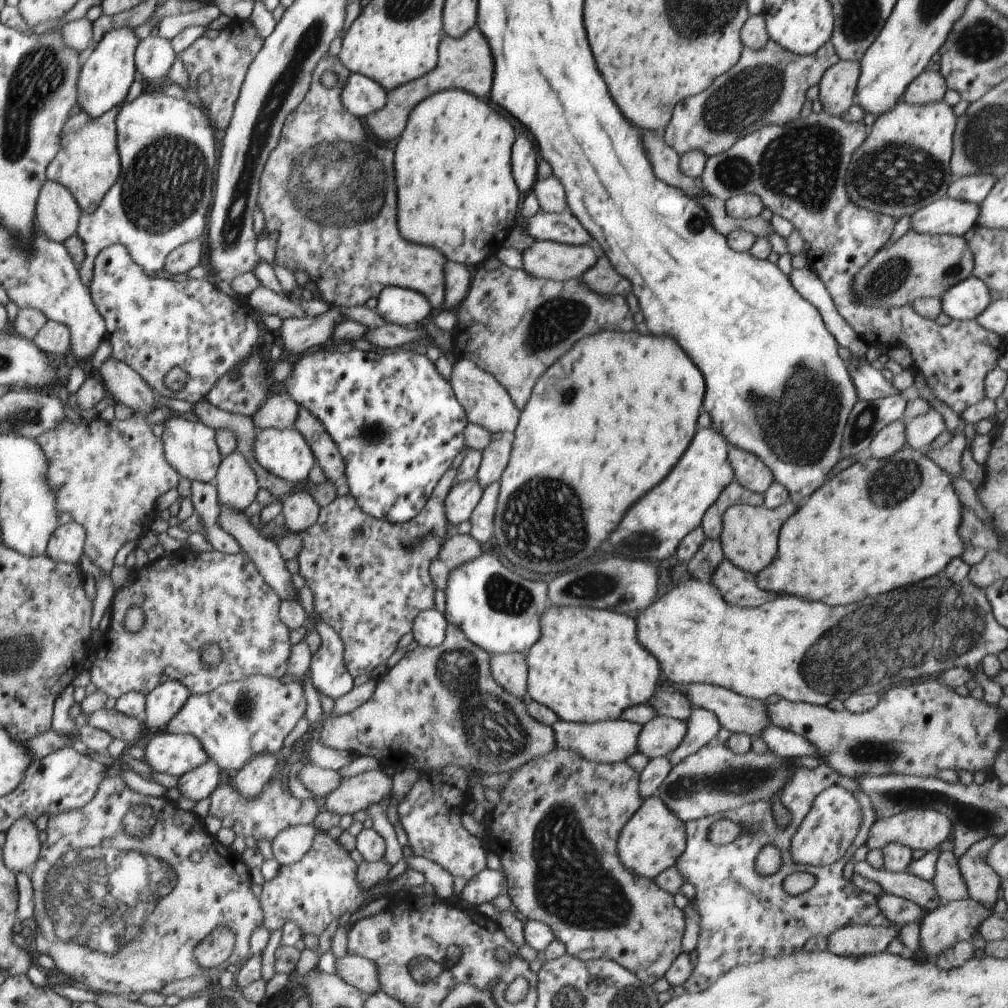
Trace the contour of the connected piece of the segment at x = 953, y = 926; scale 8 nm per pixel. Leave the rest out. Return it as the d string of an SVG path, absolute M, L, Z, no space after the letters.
M966 898L963 900L956 900L956 901L951 901L948 903L942 904L938 909L935 909L934 911L931 911L930 913L927 913L923 921L921 922L921 928L920 928L920 951L924 953L925 958L924 959L918 959L917 956L914 956L913 958L916 958L916 960L934 960L935 957L938 957L944 950L948 948L952 948L953 945L956 945L958 942L963 942L963 941L971 941L973 938L972 935L974 932L977 931L979 928L979 925L990 915L992 915L994 910L992 909L986 909L983 908L983 905L980 905L978 902L975 902L974 900L971 900L970 898Z

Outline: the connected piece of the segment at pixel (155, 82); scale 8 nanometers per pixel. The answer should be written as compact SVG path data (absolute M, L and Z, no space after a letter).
M160 35L144 38L136 52L136 65L148 92L168 84L167 74L176 56L170 39Z

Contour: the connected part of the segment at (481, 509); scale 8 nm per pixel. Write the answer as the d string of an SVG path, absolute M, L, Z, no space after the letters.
M493 483L483 490L483 496L480 503L476 506L470 524L472 530L469 533L473 540L480 545L486 544L494 537L494 518L497 510L497 497L499 496L499 484Z

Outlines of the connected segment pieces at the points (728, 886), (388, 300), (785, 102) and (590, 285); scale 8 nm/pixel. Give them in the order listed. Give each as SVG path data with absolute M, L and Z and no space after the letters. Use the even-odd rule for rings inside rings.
M821 762L818 768L810 770L810 768L793 768L793 776L786 784L784 791L780 794L779 799L782 801L786 810L790 812L792 818L787 826L780 827L776 824L776 818L771 811L772 804L767 801L757 801L746 804L737 810L720 812L716 816L706 816L697 820L688 821L685 824L686 834L686 849L676 862L675 868L682 874L686 883L691 883L696 888L696 896L693 898L693 904L700 913L700 935L698 936L698 944L696 952L696 965L693 969L693 974L690 979L683 985L687 993L701 992L708 989L716 980L738 964L744 964L748 960L760 960L764 956L789 956L795 954L798 950L806 945L810 938L816 936L830 937L840 928L852 926L872 926L872 927L890 927L892 922L886 918L879 908L877 897L872 893L866 893L855 887L852 881L847 881L843 878L843 869L853 859L858 848L867 844L867 839L870 835L872 826L877 821L877 815L874 811L871 799L868 794L860 789L858 782L836 773L832 768L829 768L825 762ZM833 785L839 785L845 790L856 796L858 802L863 808L863 824L859 830L859 834L855 842L850 846L847 855L839 862L828 865L826 867L812 867L811 865L798 866L791 860L790 844L792 836L798 831L799 825L804 821L804 818L811 810L813 801L820 792L827 790ZM730 819L735 823L740 823L741 826L751 828L754 832L751 836L739 836L726 846L718 846L712 844L709 840L710 826L715 820ZM772 844L781 855L781 868L774 875L761 876L755 868L756 858L762 851L764 846ZM792 872L808 872L811 873L817 882L815 886L807 892L800 895L791 896L784 891L784 878Z
M401 287L384 288L375 312L386 322L404 327L416 326L432 312L428 300L419 292Z
M769 40L765 48L754 51L744 47L740 59L729 72L722 74L713 84L698 95L681 101L673 111L668 127L662 131L662 138L680 157L692 150L700 150L704 155L712 157L727 152L740 138L757 132L764 126L785 126L800 117L806 102L806 94L812 86L821 82L822 76L841 59L836 55L834 46L829 41L817 52L810 55L796 55Z
M602 254L596 265L593 265L579 278L588 289L600 295L628 296L630 282L623 278L610 264L610 260Z

